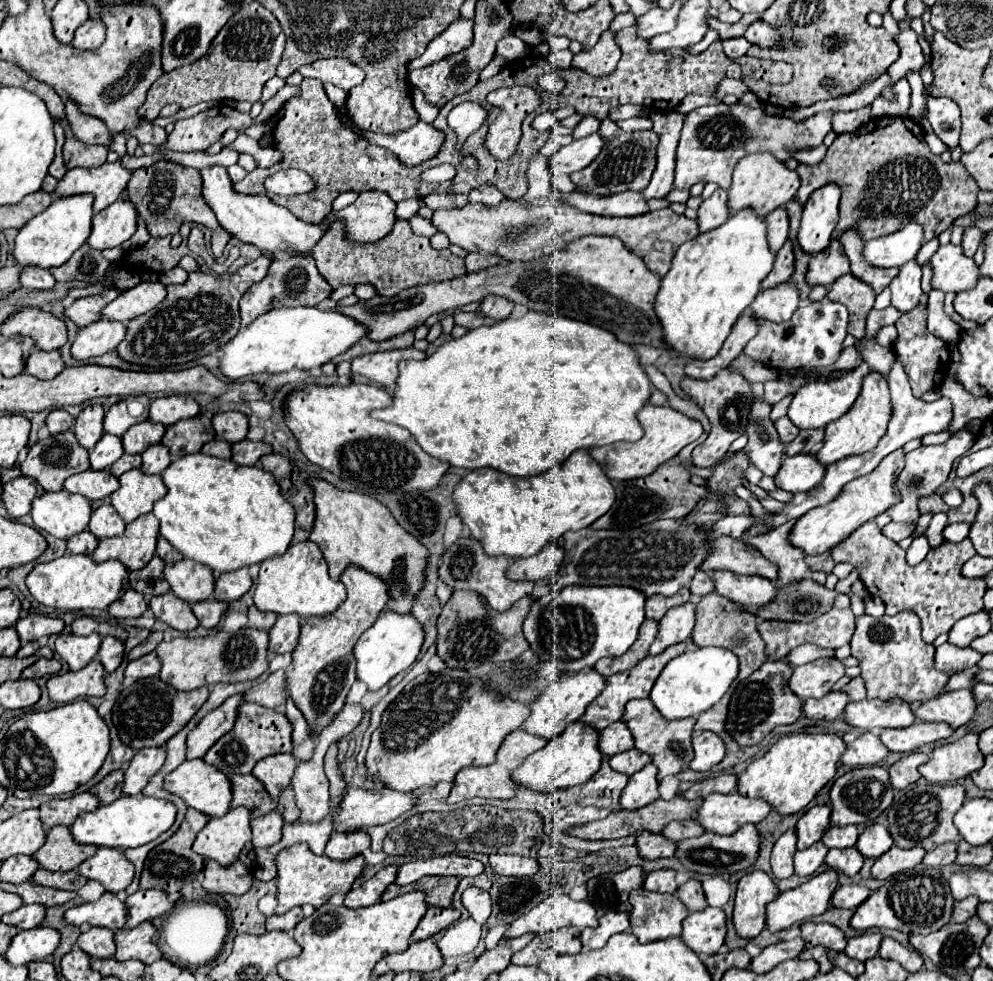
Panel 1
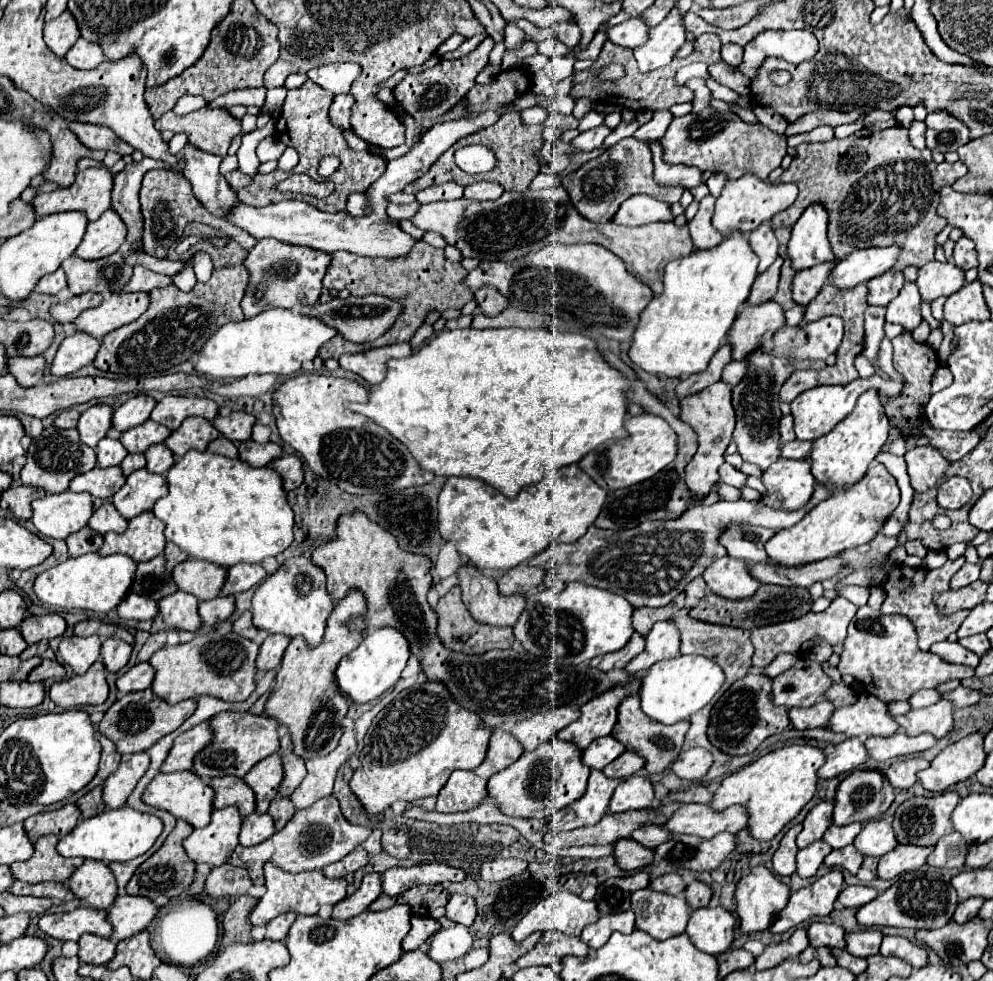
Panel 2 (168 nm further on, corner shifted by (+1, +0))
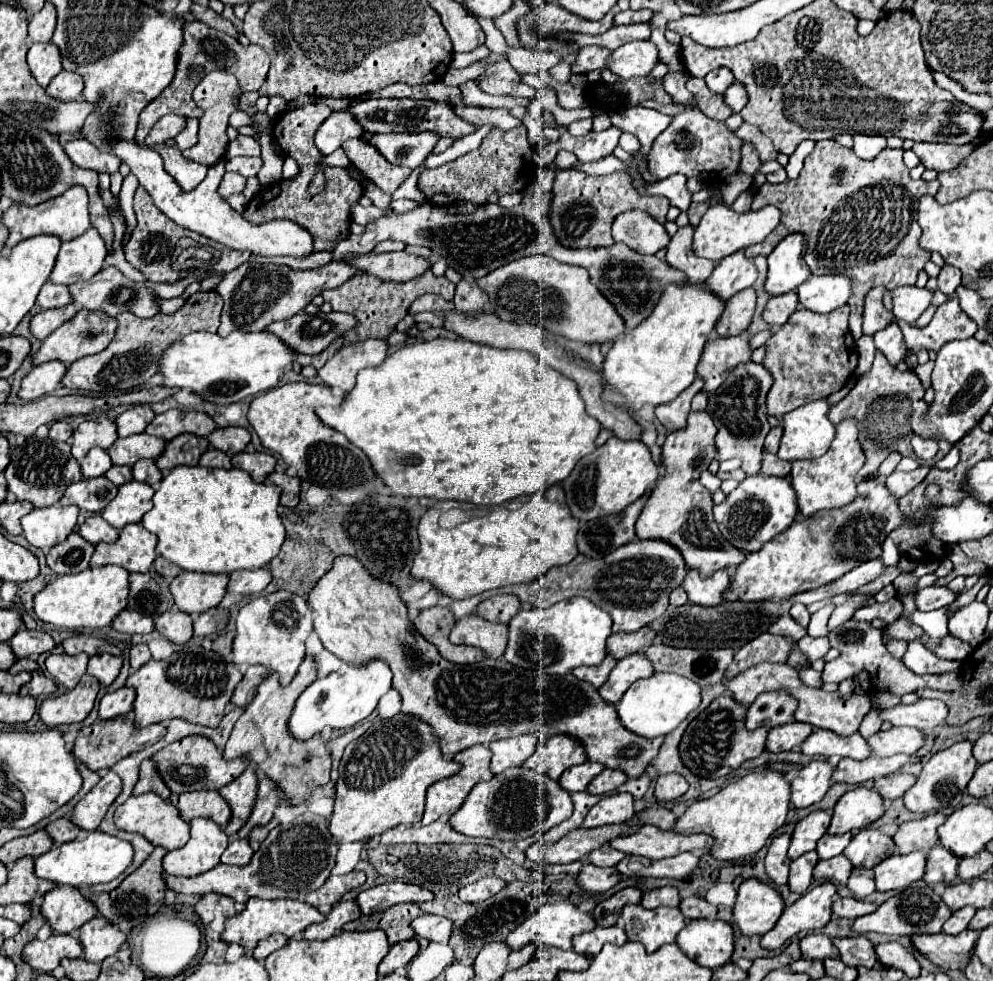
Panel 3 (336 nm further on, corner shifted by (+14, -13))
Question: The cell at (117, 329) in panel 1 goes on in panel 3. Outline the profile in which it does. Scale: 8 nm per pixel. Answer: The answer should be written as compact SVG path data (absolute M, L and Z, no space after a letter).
M50 360L46 364L38 364L32 368L32 372L22 380L22 388L18 392L20 398L26 402L36 400L40 396L46 396L60 388L62 376L68 372L68 366L60 360Z

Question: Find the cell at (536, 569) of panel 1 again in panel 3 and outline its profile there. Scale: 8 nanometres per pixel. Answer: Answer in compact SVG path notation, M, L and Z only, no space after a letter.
M496 594L488 600L482 600L476 608L476 612L490 620L490 622L502 622L508 624L508 620L520 610L520 600L514 594Z

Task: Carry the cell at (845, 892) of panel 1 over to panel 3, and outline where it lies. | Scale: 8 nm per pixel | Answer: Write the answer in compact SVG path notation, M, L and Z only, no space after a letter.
M834 898L834 904L832 904L832 912L840 918L858 918L858 916L864 916L864 914L870 914L874 912L878 906L872 904L872 902L866 902L866 900L856 900L856 898Z

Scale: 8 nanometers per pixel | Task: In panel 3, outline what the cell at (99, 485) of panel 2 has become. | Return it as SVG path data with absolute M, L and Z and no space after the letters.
M104 476L92 480L82 478L80 482L74 482L66 488L64 496L60 498L60 504L62 506L74 504L84 512L102 512L104 506L114 500L116 490L118 488Z

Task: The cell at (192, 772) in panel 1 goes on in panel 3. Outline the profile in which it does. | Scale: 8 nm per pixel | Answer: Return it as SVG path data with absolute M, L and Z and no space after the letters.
M146 792L146 794L140 794L140 796L130 796L114 812L114 822L120 830L138 832L138 834L146 836L154 846L164 846L166 850L182 848L190 838L190 824L180 816L180 810L170 800L164 800L154 792Z

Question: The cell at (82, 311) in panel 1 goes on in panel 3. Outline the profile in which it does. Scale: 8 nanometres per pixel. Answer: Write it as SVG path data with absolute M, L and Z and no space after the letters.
M68 304L64 308L54 308L54 310L44 310L36 316L32 316L30 320L30 330L38 340L48 338L56 328L60 328L64 322L68 322L70 318L74 318L76 314L76 306Z

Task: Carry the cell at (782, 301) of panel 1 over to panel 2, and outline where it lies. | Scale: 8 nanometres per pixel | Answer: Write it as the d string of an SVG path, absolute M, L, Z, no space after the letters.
M767 301L761 305L745 303L727 333L727 343L731 345L731 359L747 359L783 325L785 315L781 305L777 305L775 301Z

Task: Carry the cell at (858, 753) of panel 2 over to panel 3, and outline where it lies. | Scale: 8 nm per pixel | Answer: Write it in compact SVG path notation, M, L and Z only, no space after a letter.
M814 760L806 764L798 776L792 780L792 806L806 808L820 802L832 786L834 766L826 760Z

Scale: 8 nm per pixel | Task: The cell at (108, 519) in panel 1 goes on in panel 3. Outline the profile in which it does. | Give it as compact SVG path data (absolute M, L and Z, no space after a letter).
M94 514L86 518L86 522L78 528L80 536L88 540L90 544L100 544L100 542L116 542L118 540L118 530L106 524L106 520L100 514Z

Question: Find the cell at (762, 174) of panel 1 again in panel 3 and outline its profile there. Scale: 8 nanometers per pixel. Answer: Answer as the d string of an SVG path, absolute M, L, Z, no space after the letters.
M718 202L708 208L708 212L702 216L700 224L694 232L694 252L708 260L722 260L738 250L744 250L750 244L762 242L780 222L780 210L776 206L764 206L762 210L750 210L750 212L734 212L724 202Z

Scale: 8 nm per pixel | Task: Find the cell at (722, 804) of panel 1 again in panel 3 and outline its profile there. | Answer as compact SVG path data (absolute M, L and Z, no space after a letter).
M642 826L632 836L614 838L610 846L622 850L626 854L646 856L652 860L660 860L666 856L690 852L690 850L710 850L714 838L710 834L678 834L674 830L662 830L658 826Z

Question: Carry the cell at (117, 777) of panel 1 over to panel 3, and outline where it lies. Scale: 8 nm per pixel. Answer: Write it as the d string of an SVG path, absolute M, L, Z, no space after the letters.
M64 816L64 818L58 818L58 820L50 822L50 824L46 826L46 830L48 830L48 834L54 838L56 844L72 842L72 840L76 840L76 836L78 836L78 832L80 832L80 828L74 826L74 822L70 820L70 816Z

